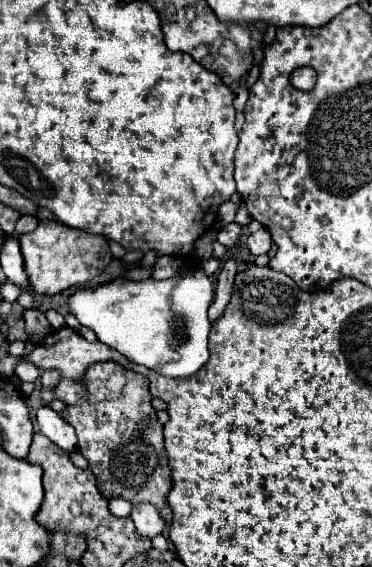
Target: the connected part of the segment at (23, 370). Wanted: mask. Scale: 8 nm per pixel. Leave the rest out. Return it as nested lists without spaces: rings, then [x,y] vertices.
[[[20,362],[18,366],[16,366],[16,376],[22,380],[22,382],[34,382],[38,376],[40,376],[40,370],[34,366],[34,364],[30,364],[30,362]]]

